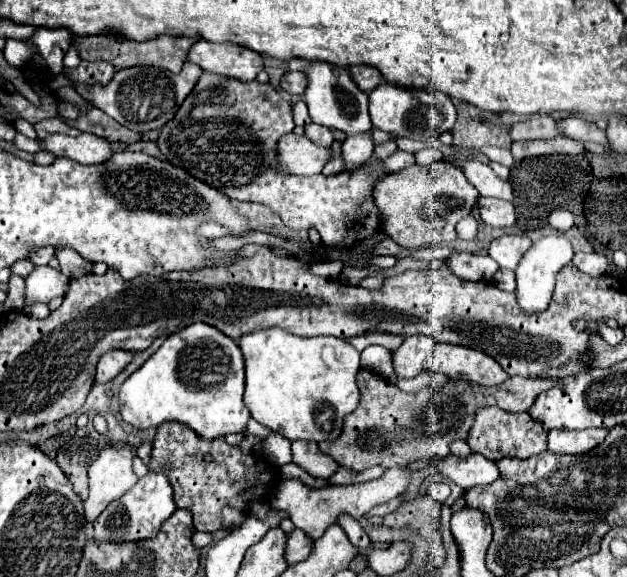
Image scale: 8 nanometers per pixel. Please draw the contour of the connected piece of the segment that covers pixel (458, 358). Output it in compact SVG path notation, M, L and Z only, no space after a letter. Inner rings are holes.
M435 343L433 353L427 357L427 369L433 373L443 373L449 379L465 377L465 379L479 383L479 385L499 385L501 381L505 381L505 377L509 377L493 357L489 357L481 351L461 347L461 345L451 345L451 343Z

